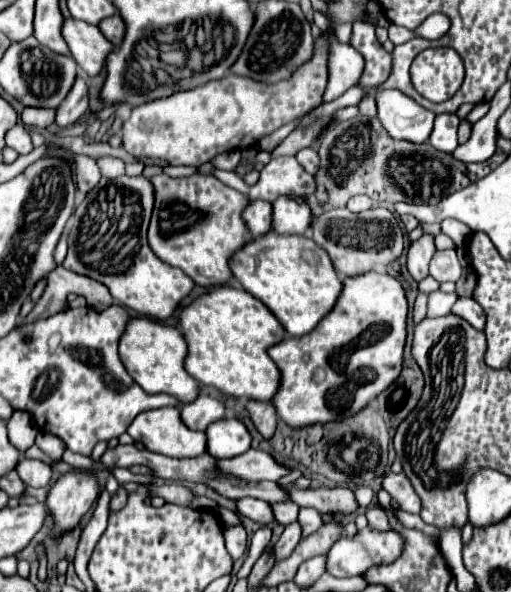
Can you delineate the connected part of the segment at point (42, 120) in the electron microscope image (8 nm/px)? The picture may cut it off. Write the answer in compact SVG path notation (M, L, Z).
M26 107L22 113L22 121L26 125L34 125L40 129L46 129L48 125L54 123L54 111L52 109L36 109L36 107Z

